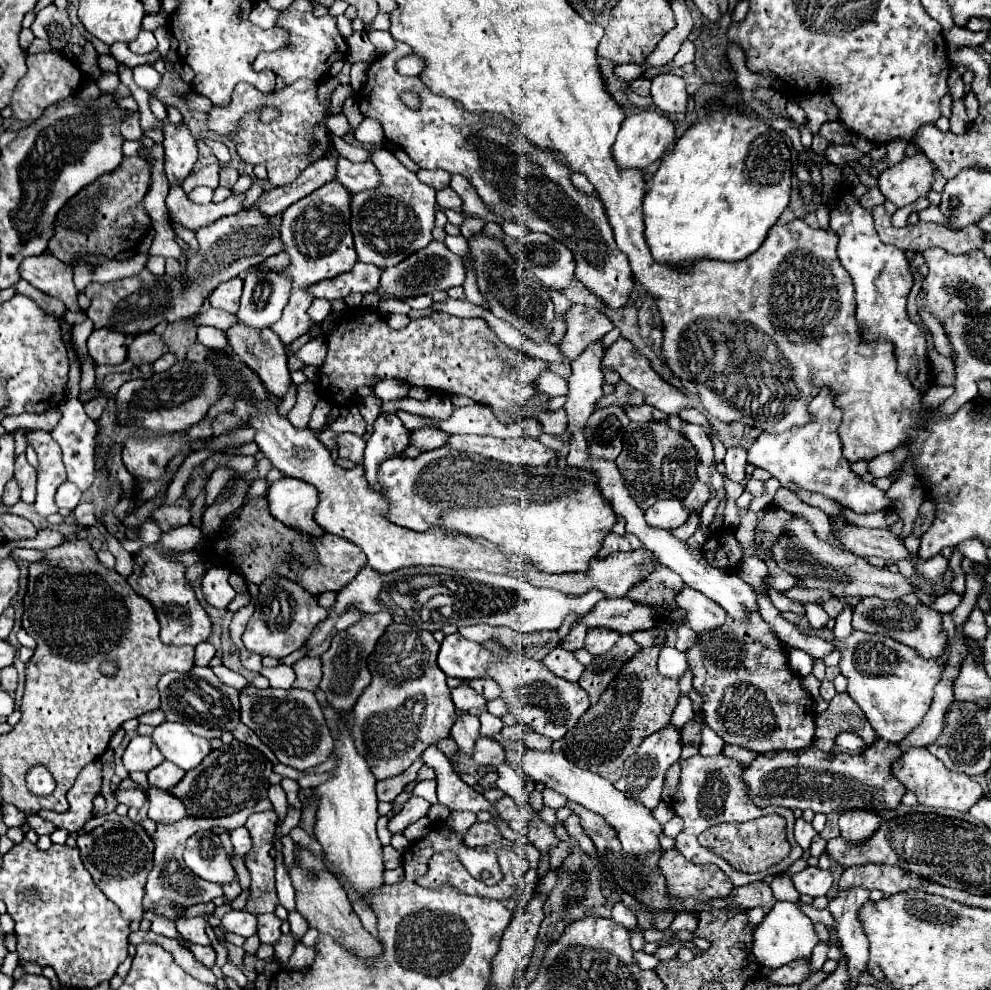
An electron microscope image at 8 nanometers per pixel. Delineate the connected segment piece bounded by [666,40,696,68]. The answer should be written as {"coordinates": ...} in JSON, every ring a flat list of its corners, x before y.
{"coordinates":[[686,40,682,44,680,52,674,56,674,60,670,64,666,64,666,66,668,68,682,68,686,64,694,64,694,60,696,60,696,48,694,48,694,44,690,40]]}

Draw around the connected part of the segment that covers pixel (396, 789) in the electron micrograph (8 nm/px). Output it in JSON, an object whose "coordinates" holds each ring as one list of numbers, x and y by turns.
{"coordinates":[[416,760,410,768,406,768,402,774,392,776,390,780,380,780,376,784,376,794,380,802,394,802,394,798,410,784,416,780,416,772,422,768,422,760]]}

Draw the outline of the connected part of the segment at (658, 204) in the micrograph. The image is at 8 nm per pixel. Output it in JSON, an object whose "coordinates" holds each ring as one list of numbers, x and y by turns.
{"coordinates":[[716,102,710,104,710,114,700,118,692,128,688,128,684,132,684,136,674,144,674,148,662,158,660,168,654,172,652,178,652,188,646,192,644,196,644,236,646,242,652,250,652,258,660,264,668,264,676,270,690,270,694,262,698,260,722,260,722,262,738,262,744,260,746,256,750,256,752,252,756,252,760,248,760,244,764,242,764,238,768,236,768,230,776,224,778,216,786,210,788,200,790,200,790,182,792,182,792,160,790,160,790,148,784,142,782,134,770,126,766,126,764,122,758,122,754,118,748,118,746,114,742,114,740,110,732,110,732,108,724,108,718,106]]}

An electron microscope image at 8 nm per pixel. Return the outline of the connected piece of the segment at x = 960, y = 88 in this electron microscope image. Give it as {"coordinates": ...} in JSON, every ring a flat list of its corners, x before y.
{"coordinates":[[952,70,952,72,950,72,948,86,950,86,950,94,952,94,954,100,960,100,960,98,964,96,964,82,962,82,958,70]]}

